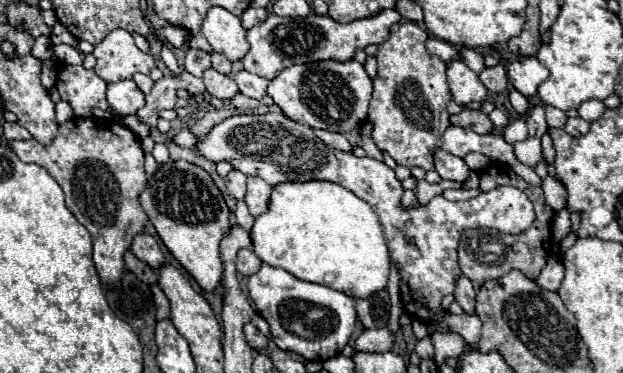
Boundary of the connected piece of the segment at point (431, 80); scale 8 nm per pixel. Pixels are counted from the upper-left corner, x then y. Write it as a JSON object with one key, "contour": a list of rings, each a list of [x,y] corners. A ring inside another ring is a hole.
{"contour":[[[412,21],[392,27],[388,41],[378,45],[378,75],[374,77],[374,93],[370,99],[368,121],[372,123],[372,139],[380,151],[386,151],[398,165],[408,169],[434,169],[432,149],[442,145],[442,133],[450,125],[446,105],[452,99],[446,83],[446,63],[426,51],[428,31]],[[410,93],[414,99],[410,101]]]}

